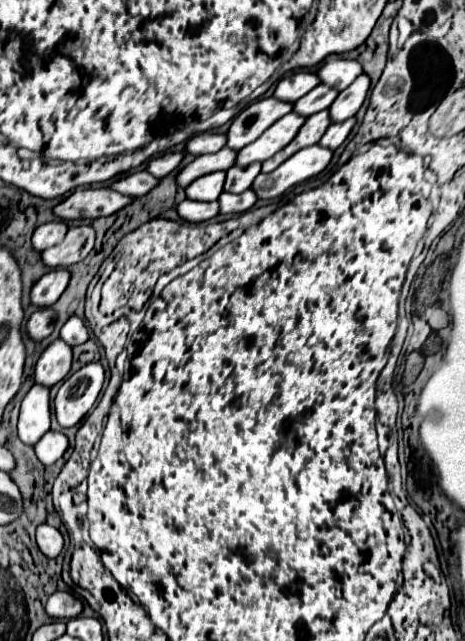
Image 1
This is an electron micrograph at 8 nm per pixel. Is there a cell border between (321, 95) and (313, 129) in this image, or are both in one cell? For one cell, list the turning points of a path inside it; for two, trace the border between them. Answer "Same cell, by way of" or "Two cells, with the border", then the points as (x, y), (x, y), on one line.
Two cells, with the border (305, 119), (308, 118), (308, 116), (312, 116), (312, 114), (316, 114), (316, 112), (321, 112), (322, 110), (329, 109)

